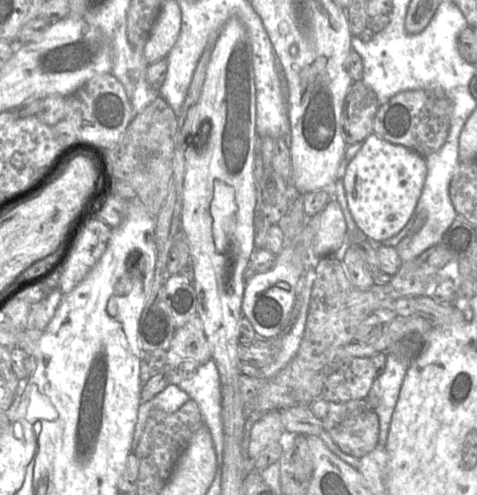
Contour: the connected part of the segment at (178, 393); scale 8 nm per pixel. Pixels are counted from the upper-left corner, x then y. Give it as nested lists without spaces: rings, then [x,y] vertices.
[[[169,384],[152,399],[141,402],[138,408],[137,420],[133,433],[131,452],[135,452],[149,413],[152,410],[159,409],[167,413],[173,413],[184,405],[189,399],[190,397],[185,391],[176,385]]]

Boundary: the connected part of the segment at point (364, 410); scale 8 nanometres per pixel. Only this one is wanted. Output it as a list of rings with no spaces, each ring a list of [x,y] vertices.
[[[366,399],[328,402],[324,429],[342,452],[362,458],[379,443],[379,419]]]

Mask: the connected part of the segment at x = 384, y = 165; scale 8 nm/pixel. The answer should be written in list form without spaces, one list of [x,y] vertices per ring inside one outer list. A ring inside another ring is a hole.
[[[371,133],[349,162],[343,177],[348,207],[360,230],[375,242],[397,235],[413,215],[426,177],[427,163],[423,156]]]

